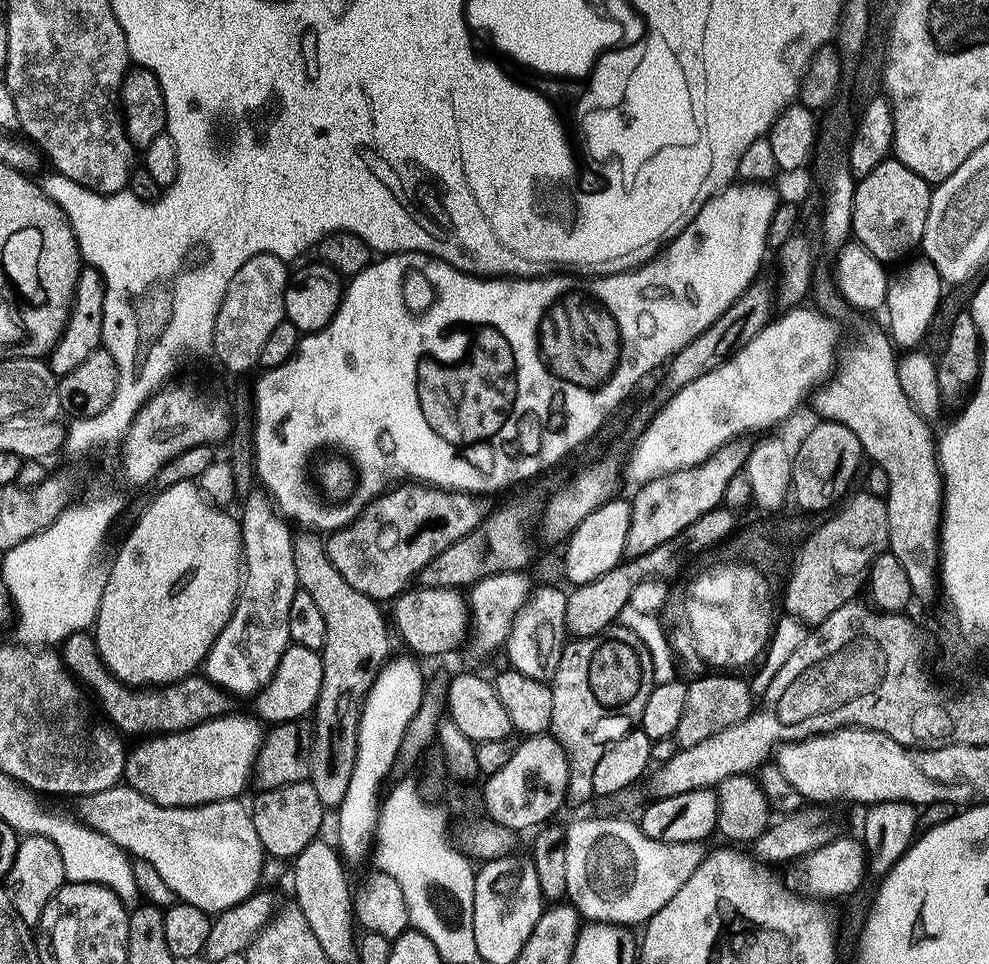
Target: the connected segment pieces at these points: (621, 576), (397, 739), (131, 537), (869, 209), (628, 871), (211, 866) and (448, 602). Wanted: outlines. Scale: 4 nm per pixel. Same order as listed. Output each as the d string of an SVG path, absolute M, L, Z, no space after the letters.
M726 506L715 508L702 515L687 527L687 530L668 539L650 550L644 556L625 559L605 575L599 576L586 584L573 587L567 595L565 631L575 639L592 637L596 633L611 627L629 603L629 596L638 582L646 579L671 580L676 577L686 564L688 554L696 554L710 549L726 539L736 528L736 518Z
M403 654L397 658L389 659L388 663L376 673L376 681L370 686L368 697L364 699L364 709L360 715L358 726L358 754L354 762L354 774L350 774L350 786L346 789L346 798L342 798L336 816L336 840L335 847L345 861L369 859L374 848L376 824L380 818L380 806L382 803L382 791L380 787L384 779L392 772L392 767L397 767L400 759L400 747L404 741L404 735L408 729L408 723L414 718L414 714L420 708L426 691L426 679L420 673L417 661L411 655Z
M183 480L177 484L170 484L159 489L160 493L144 508L144 513L136 520L136 525L128 532L128 537L120 544L116 557L111 557L108 569L108 580L102 592L101 606L97 612L94 623L94 639L96 649L102 658L102 662L110 672L129 686L163 686L175 684L178 680L184 680L193 675L203 665L208 657L210 646L218 638L222 626L230 618L230 614L236 605L236 591L240 588L242 575L242 557L240 555L240 522L235 515L232 516L220 506L213 506L206 499L203 492L191 480Z
M889 158L874 166L866 178L856 180L852 203L852 236L855 243L861 244L881 262L903 261L911 248L916 250L921 247L932 192L933 185L914 174L914 170L900 160Z
M616 816L590 820L576 820L567 825L565 831L566 850L566 900L575 906L585 921L597 924L618 924L623 926L643 926L649 918L658 914L682 886L686 886L686 878L698 870L706 855L703 843L694 842L658 842L654 838L646 838L642 834L639 823L635 819L619 820Z
M121 782L102 793L83 797L79 801L78 816L89 828L98 830L98 834L110 838L110 842L127 852L129 857L144 861L156 869L177 901L198 906L198 910L209 914L219 914L254 895L262 884L260 875L264 872L266 853L258 838L258 830L254 830L249 805L243 804L242 801L243 799L235 798L194 805L191 808L171 808L151 801Z
M412 586L396 597L391 608L390 620L394 625L395 635L397 632L404 639L405 646L409 648L405 649L417 657L440 656L443 652L458 647L463 636L465 639L466 596L463 591L455 588Z

